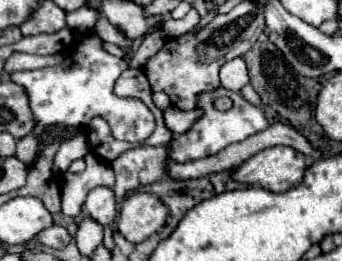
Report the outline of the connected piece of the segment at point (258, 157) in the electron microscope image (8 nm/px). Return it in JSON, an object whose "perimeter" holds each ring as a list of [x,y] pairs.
{"perimeter":[[[289,146],[263,148],[231,172],[235,182],[247,182],[271,192],[295,188],[305,174],[307,158]]]}

